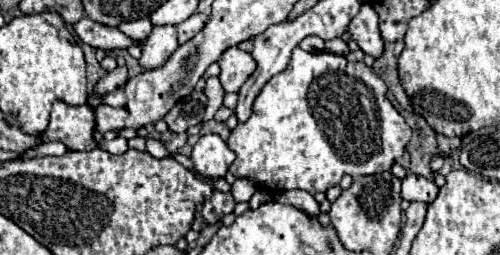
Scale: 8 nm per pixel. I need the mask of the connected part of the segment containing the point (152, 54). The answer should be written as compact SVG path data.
M155 26L151 36L143 42L143 52L139 58L141 68L159 68L177 50L177 28L175 26Z

